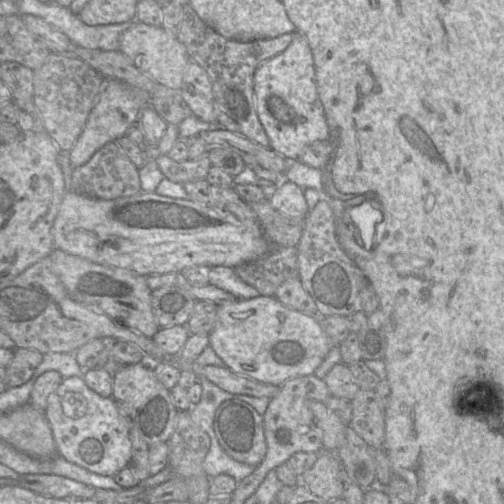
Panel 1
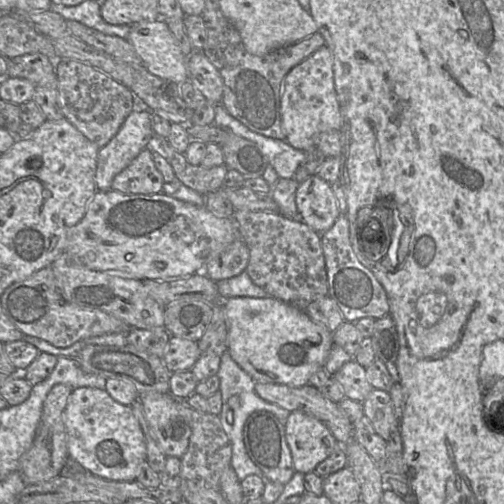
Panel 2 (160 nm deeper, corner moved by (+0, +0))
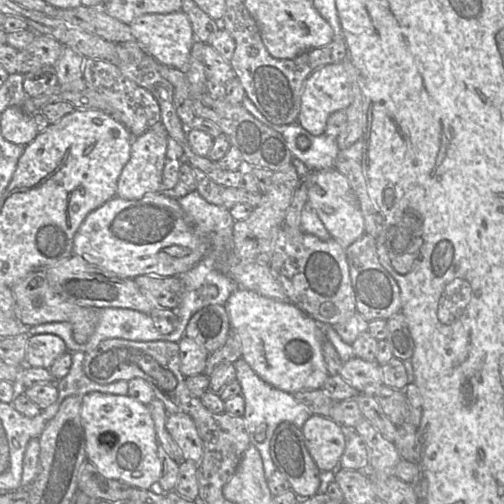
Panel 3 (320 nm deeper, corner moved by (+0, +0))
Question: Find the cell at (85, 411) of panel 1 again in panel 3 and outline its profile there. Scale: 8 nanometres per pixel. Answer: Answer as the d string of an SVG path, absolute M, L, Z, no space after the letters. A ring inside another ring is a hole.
M91 392L82 397L80 416L87 459L102 475L141 489L151 489L158 483L163 466L158 456L154 420L147 405L128 395Z

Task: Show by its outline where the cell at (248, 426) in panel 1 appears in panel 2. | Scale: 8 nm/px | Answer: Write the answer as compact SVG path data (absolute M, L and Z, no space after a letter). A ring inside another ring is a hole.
M265 410L255 411L249 415L243 427L243 442L246 452L254 464L261 470L266 481L287 484L296 472L291 451L286 441L285 423L274 414Z

